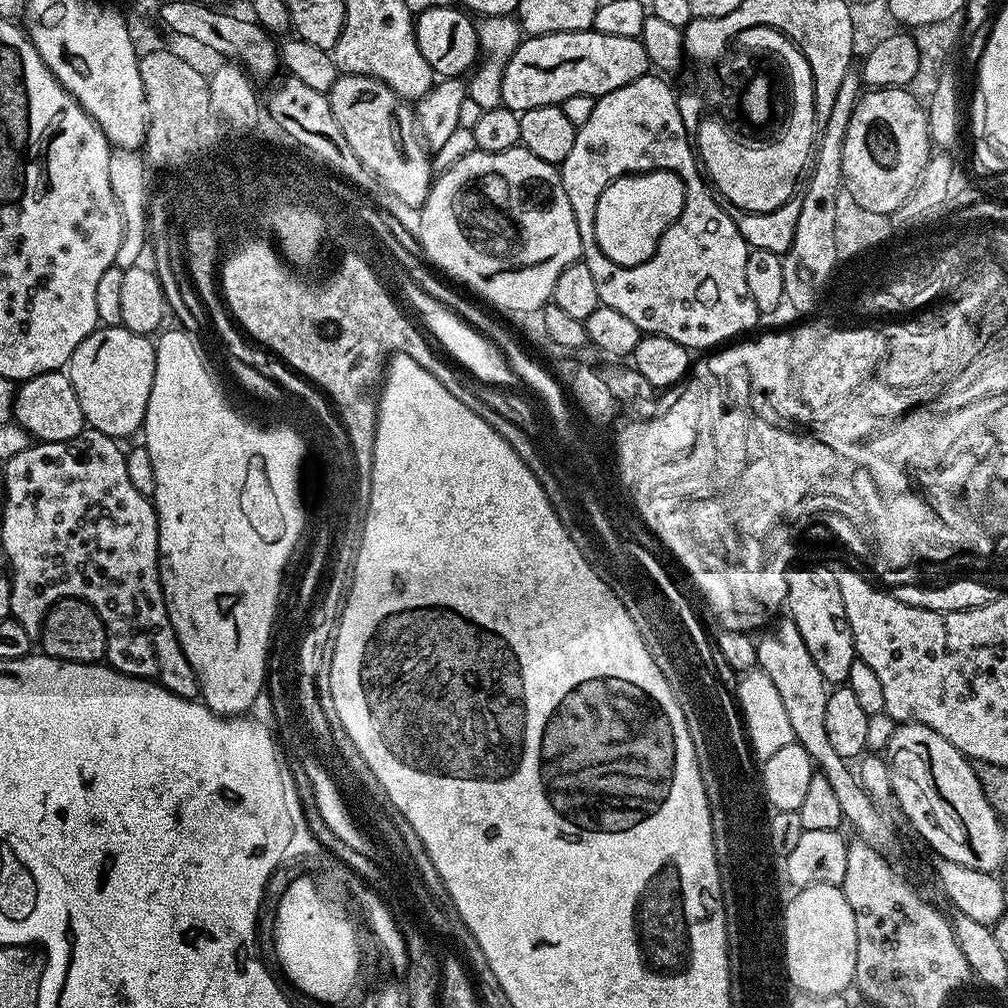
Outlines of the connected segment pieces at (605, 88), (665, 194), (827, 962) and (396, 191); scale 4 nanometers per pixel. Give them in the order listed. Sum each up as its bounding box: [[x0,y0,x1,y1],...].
[[502,30,649,114],[595,172,685,265],[782,886,858,996],[326,75,434,210]]

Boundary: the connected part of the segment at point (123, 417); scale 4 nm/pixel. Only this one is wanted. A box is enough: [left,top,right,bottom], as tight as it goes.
[66,326,156,438]

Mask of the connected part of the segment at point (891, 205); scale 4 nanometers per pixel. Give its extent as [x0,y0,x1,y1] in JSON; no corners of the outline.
[842,86,934,214]

